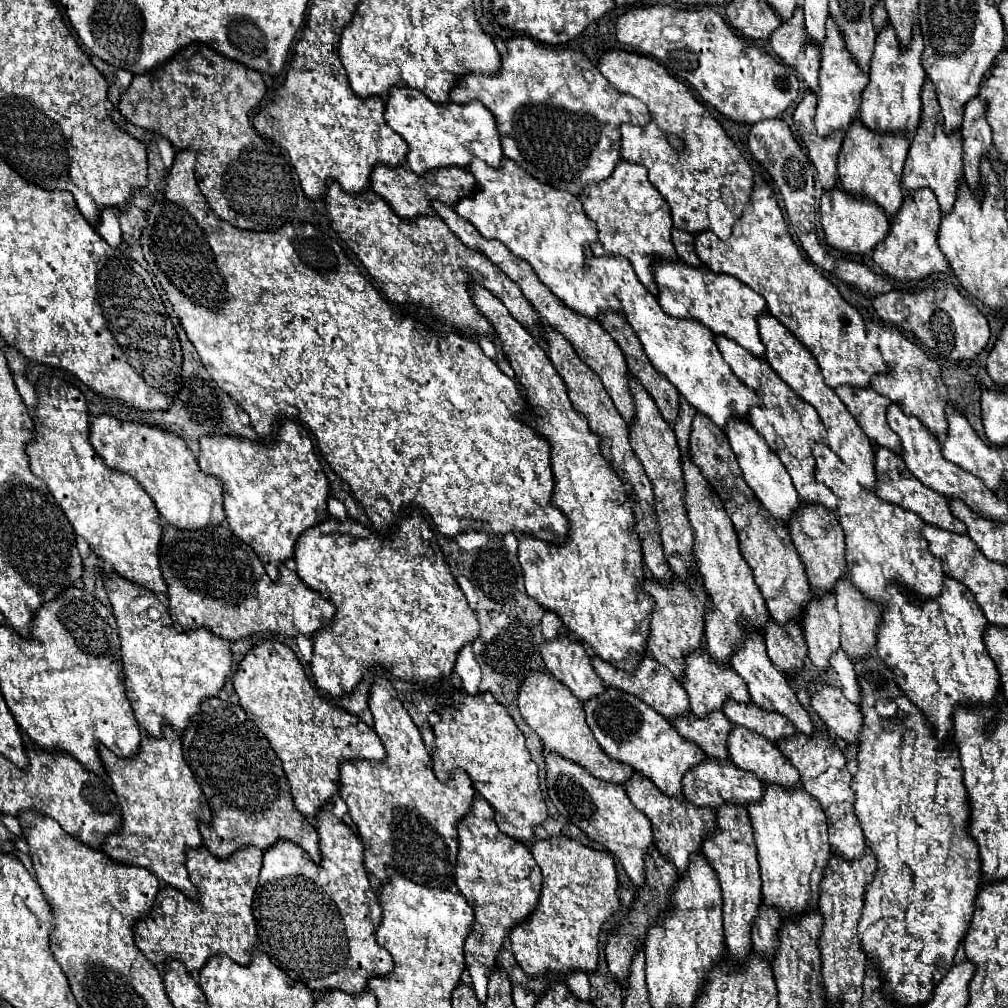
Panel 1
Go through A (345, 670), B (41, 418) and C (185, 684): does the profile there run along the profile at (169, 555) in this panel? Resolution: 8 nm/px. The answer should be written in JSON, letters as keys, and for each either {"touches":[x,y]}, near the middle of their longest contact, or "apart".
{"A":{"touches":[323,597]},"B":{"touches":[158,561]},"C":{"touches":[200,628]}}

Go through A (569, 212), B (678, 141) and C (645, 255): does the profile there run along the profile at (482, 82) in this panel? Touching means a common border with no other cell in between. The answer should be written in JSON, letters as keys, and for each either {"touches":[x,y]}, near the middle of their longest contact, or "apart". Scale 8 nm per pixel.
{"A":{"touches":[538,179]},"B":{"touches":[616,89]},"C":{"touches":[601,180]}}

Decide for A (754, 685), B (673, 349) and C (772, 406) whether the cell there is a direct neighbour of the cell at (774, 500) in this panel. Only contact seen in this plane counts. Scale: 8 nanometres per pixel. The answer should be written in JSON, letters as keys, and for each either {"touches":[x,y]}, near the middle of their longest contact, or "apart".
{"A":"apart","B":{"touches":[732,417]},"C":{"touches":[777,456]}}

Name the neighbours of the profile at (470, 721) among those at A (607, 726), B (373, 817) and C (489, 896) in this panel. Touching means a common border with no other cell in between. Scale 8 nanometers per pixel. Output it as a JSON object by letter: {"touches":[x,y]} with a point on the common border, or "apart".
{"A":"apart","B":{"touches":[450,773]},"C":{"touches":[497,824]}}

